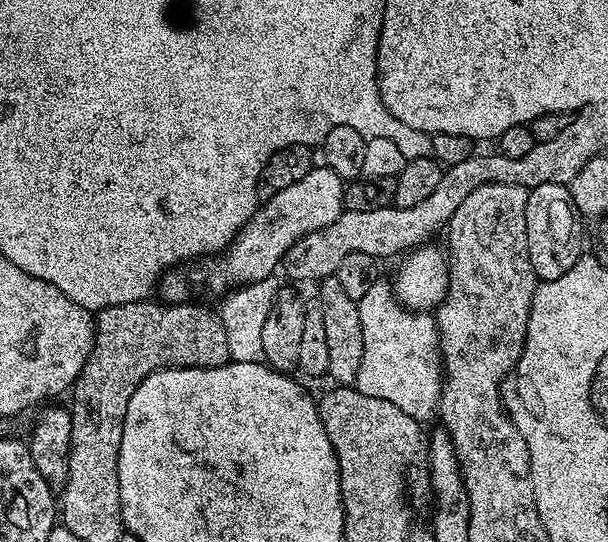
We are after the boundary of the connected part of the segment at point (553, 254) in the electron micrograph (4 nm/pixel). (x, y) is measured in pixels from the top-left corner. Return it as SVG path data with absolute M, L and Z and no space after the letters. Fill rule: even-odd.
M545 184L529 189L526 203L526 249L539 281L555 280L560 278L560 274L568 274L568 270L572 270L574 263L583 255L581 222L567 185Z

